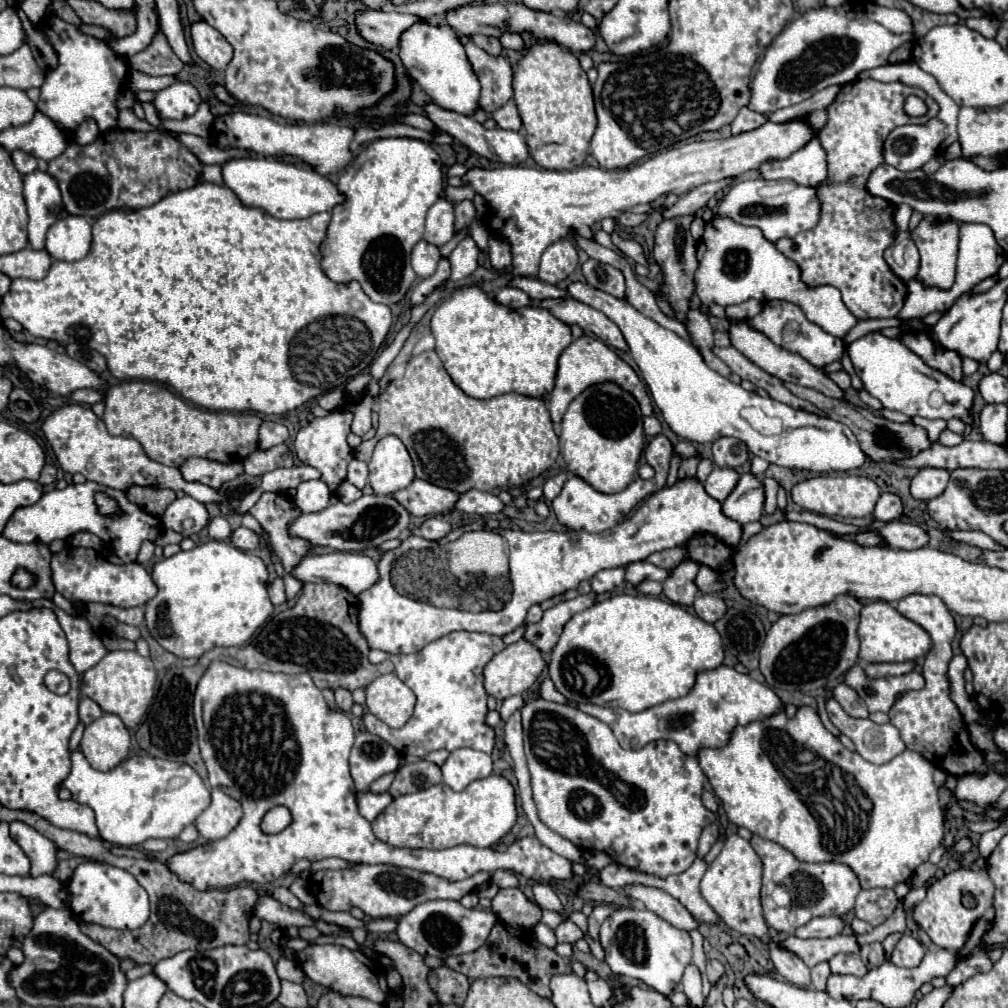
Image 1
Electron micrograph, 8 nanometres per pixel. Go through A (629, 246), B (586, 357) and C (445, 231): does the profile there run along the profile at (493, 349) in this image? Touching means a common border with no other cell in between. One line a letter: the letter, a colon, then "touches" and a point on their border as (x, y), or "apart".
A: apart
B: touches (557, 370)
C: apart

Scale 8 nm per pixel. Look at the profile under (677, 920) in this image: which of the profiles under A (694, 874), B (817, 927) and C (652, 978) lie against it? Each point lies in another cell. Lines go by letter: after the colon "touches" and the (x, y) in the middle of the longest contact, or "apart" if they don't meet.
A: touches (675, 899)
B: apart
C: touches (663, 918)

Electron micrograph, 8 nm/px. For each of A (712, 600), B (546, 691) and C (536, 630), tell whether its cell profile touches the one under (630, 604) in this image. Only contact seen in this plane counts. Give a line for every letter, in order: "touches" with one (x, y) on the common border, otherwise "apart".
A: touches (703, 619)
B: touches (555, 688)
C: touches (567, 622)

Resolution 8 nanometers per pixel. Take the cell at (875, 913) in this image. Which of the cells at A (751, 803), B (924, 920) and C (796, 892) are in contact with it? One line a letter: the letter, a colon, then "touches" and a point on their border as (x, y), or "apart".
A: touches (877, 887)
B: apart
C: touches (855, 899)

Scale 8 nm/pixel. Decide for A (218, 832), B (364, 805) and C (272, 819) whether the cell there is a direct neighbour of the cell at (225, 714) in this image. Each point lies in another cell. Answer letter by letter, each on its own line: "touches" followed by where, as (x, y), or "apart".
A: touches (239, 805)
B: touches (359, 810)
C: touches (284, 827)

